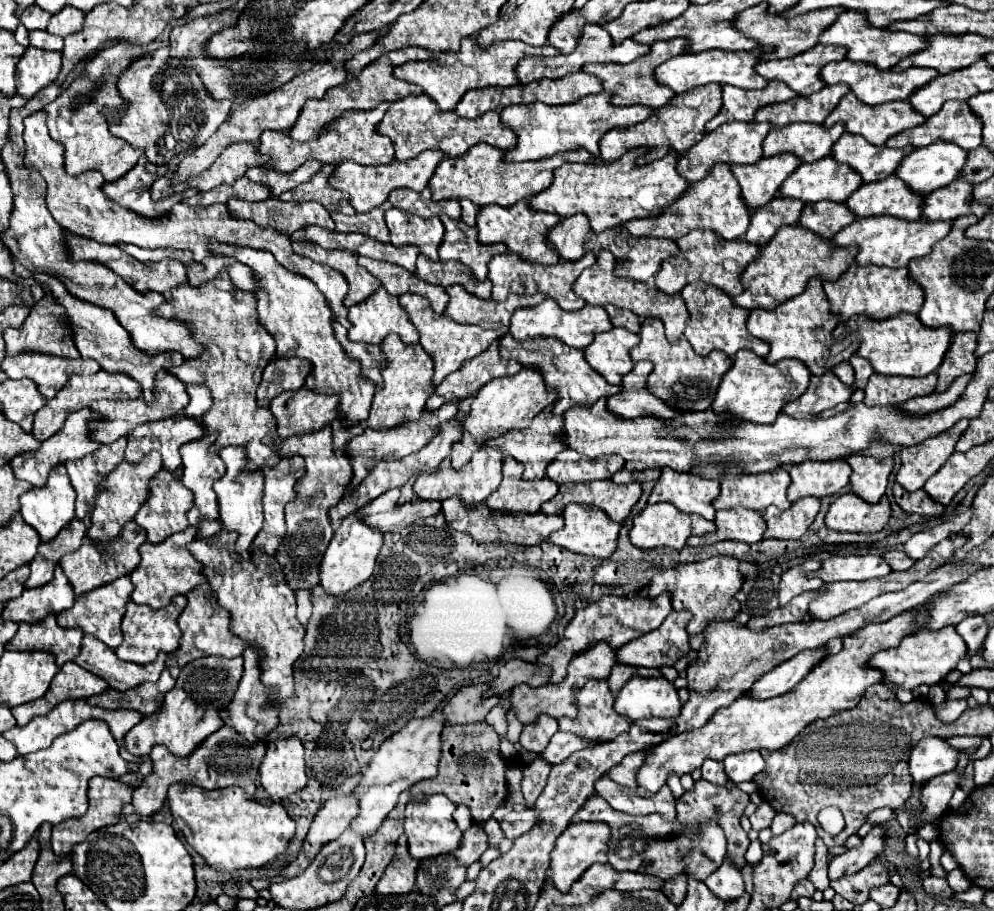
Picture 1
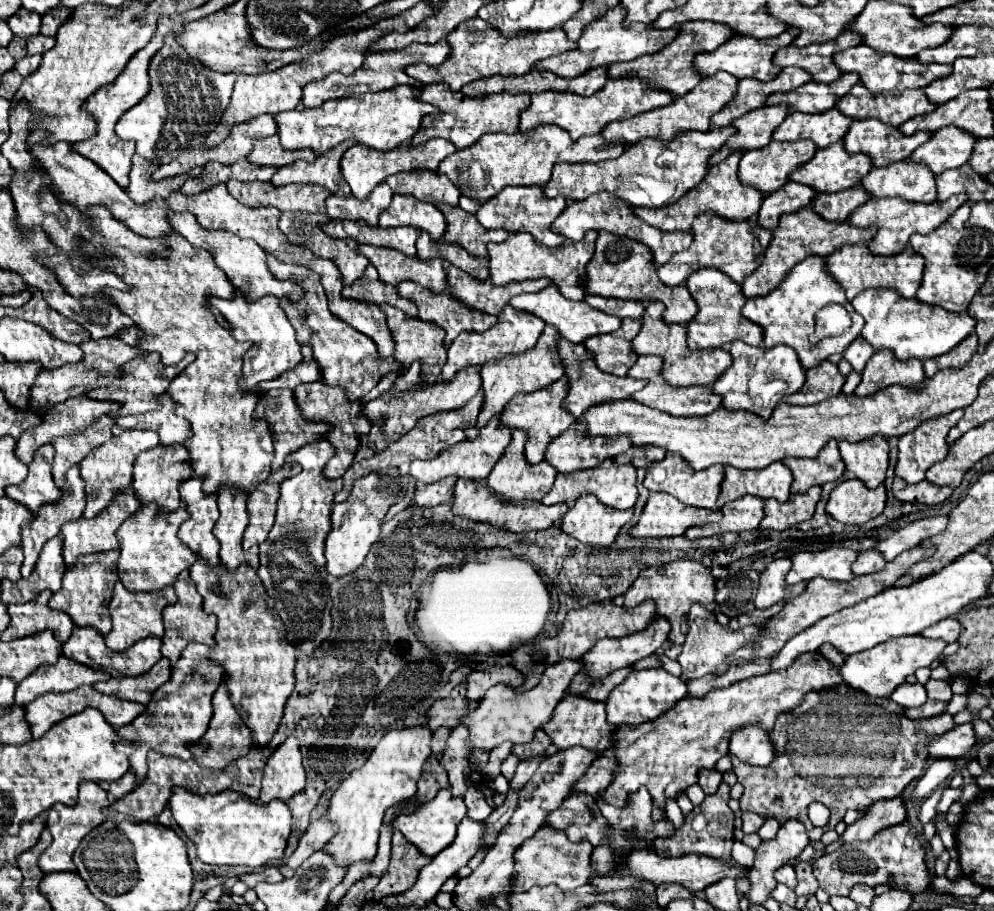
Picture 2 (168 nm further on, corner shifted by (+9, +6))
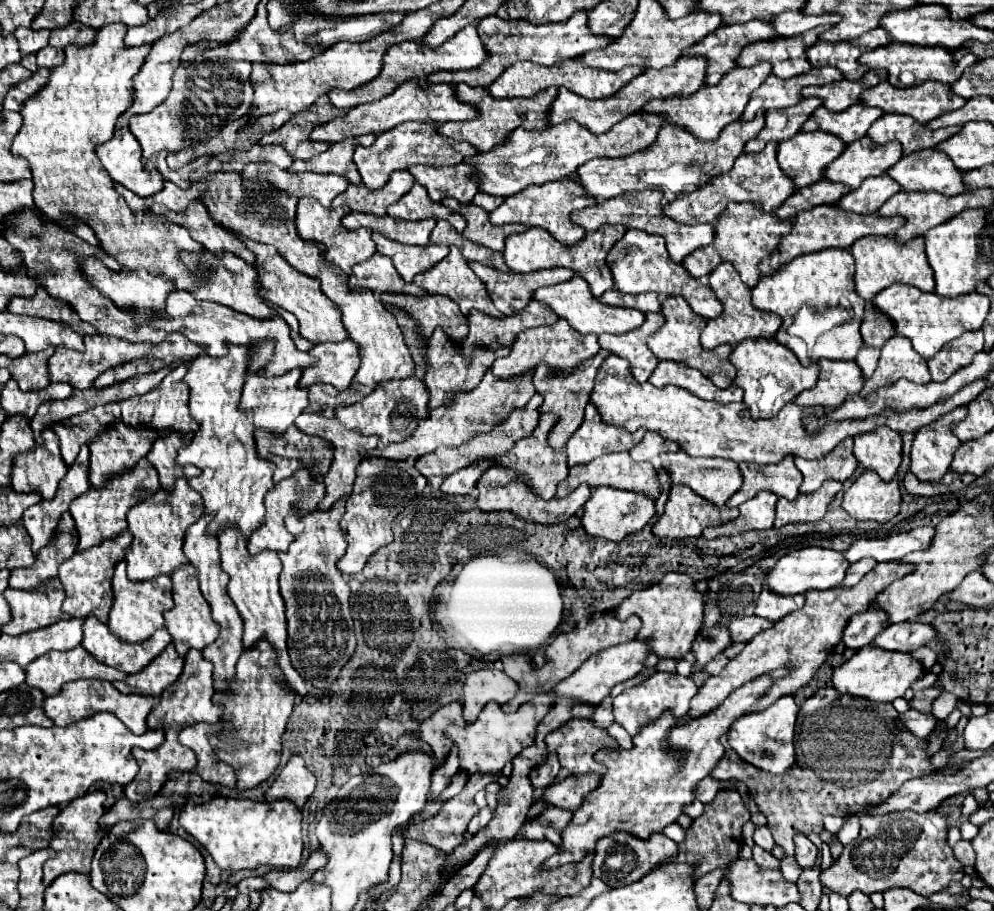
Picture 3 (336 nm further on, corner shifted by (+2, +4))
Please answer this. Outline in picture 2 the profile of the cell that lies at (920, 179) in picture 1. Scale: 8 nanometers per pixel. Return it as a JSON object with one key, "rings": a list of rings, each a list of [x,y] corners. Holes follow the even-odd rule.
{"rings":[[[944,127],[938,129],[930,141],[920,145],[910,159],[926,161],[926,165],[940,175],[946,169],[958,169],[966,165],[972,157],[976,137],[958,127]]]}

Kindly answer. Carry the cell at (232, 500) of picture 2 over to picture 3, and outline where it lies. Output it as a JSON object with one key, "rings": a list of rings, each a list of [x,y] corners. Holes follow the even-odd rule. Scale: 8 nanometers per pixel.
{"rings":[[[225,527],[219,533],[219,551],[221,551],[221,565],[223,571],[231,577],[227,591],[235,603],[235,607],[239,609],[243,623],[245,623],[245,631],[243,631],[243,647],[251,647],[255,645],[263,635],[267,635],[269,643],[275,647],[277,655],[279,655],[279,667],[283,669],[285,681],[287,685],[299,693],[305,695],[307,693],[307,683],[303,681],[303,677],[291,667],[289,655],[287,655],[287,621],[285,621],[285,605],[279,593],[279,573],[281,573],[281,561],[277,552],[264,550],[256,555],[251,555],[247,551],[247,539],[245,535],[237,529],[237,527]]]}

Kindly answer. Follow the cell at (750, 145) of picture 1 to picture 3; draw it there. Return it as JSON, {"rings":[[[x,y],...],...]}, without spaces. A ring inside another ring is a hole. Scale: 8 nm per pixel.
{"rings":[[[801,99],[797,105],[787,109],[771,109],[765,113],[765,127],[761,133],[745,143],[745,153],[755,153],[765,147],[767,141],[787,141],[793,135],[799,133],[801,125],[807,121],[807,117],[821,105],[821,99]]]}

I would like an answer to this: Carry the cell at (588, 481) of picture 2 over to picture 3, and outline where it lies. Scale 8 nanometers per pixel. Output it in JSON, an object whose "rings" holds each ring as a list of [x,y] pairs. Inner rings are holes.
{"rings":[[[615,453],[615,455],[603,455],[601,459],[595,459],[595,463],[585,463],[585,465],[575,465],[569,469],[569,475],[563,483],[559,483],[555,499],[569,495],[573,489],[577,489],[581,483],[587,483],[591,489],[599,485],[623,489],[623,491],[635,491],[641,495],[651,495],[651,499],[659,497],[659,483],[655,477],[655,469],[651,463],[637,463],[629,457],[629,453]]]}

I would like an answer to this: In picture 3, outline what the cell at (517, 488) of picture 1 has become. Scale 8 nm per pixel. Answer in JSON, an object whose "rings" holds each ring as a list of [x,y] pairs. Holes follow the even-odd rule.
{"rings":[[[549,413],[541,415],[537,429],[535,429],[529,437],[519,439],[519,443],[515,443],[515,447],[513,447],[509,453],[501,455],[501,457],[495,461],[497,467],[513,469],[513,471],[517,473],[517,479],[519,479],[521,483],[525,483],[525,485],[527,485],[535,495],[539,495],[541,499],[553,499],[557,485],[567,477],[567,471],[569,471],[569,467],[567,467],[567,455],[565,455],[563,451],[553,451],[553,449],[547,445],[547,433],[549,433],[549,429],[555,425],[555,421],[557,421],[555,415],[549,415]]]}

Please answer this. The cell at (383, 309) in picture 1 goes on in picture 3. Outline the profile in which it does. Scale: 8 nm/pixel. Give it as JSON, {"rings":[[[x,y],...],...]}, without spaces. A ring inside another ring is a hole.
{"rings":[[[375,253],[369,261],[359,263],[353,267],[353,273],[357,273],[357,287],[365,287],[377,293],[405,293],[423,297],[425,291],[413,283],[405,283],[399,273],[395,271],[391,259]]]}

